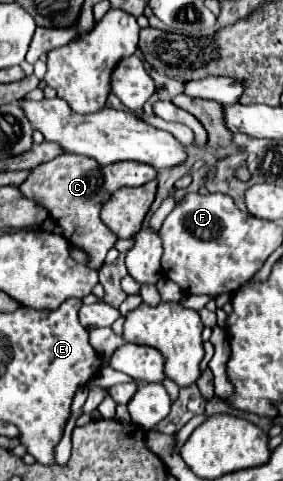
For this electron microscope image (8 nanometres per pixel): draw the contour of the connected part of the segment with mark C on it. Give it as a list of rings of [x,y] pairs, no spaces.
[[[58,155],[56,159],[38,165],[30,177],[20,185],[20,193],[30,201],[36,201],[50,219],[62,229],[62,237],[74,247],[80,249],[88,257],[88,267],[98,271],[104,265],[104,257],[108,249],[114,247],[116,237],[112,231],[100,221],[100,209],[110,199],[114,191],[120,187],[140,187],[148,181],[156,179],[156,169],[138,161],[118,161],[110,165],[100,165],[92,157],[84,155]]]

